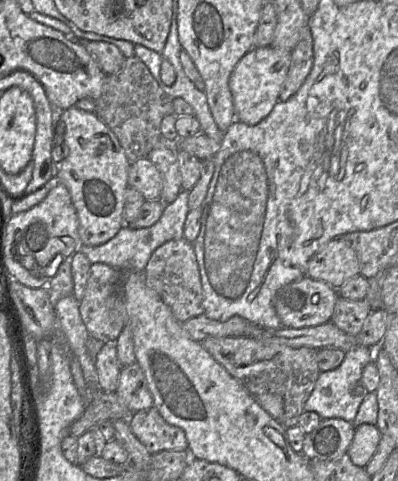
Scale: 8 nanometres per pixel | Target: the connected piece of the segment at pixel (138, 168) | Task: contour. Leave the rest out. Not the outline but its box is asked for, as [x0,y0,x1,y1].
[128,158,162,200]

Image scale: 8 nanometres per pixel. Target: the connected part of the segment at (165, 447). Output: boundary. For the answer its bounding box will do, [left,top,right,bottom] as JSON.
[129,407,188,453]

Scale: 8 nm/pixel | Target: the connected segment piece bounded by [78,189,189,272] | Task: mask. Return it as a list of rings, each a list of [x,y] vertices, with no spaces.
[[[182,189],[176,199],[165,204],[160,219],[150,227],[133,228],[125,225],[106,243],[98,246],[80,245],[79,251],[84,253],[91,264],[104,263],[121,272],[143,272],[151,254],[162,244],[170,240],[179,240],[183,237],[184,224],[189,212],[189,191]]]

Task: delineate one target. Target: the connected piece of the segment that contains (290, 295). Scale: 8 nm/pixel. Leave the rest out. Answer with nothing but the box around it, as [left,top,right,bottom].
[274,275,338,327]

